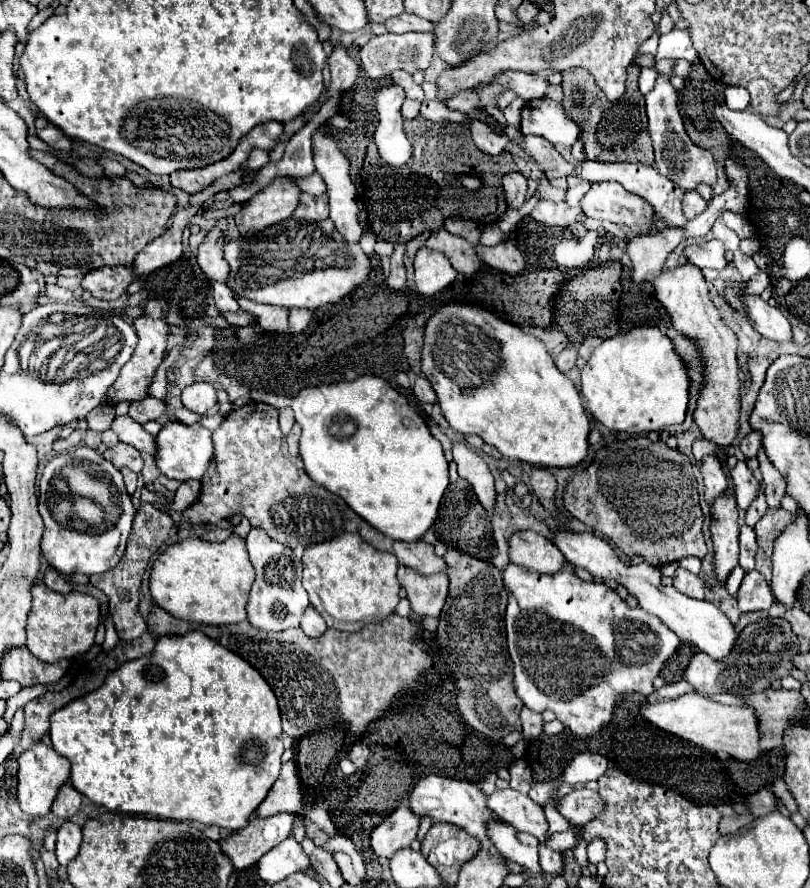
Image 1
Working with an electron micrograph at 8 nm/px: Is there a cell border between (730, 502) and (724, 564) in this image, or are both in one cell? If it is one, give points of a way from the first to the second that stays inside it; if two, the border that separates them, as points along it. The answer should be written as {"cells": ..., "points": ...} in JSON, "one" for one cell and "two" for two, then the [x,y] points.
{"cells":"one","points":[[723,561]]}

